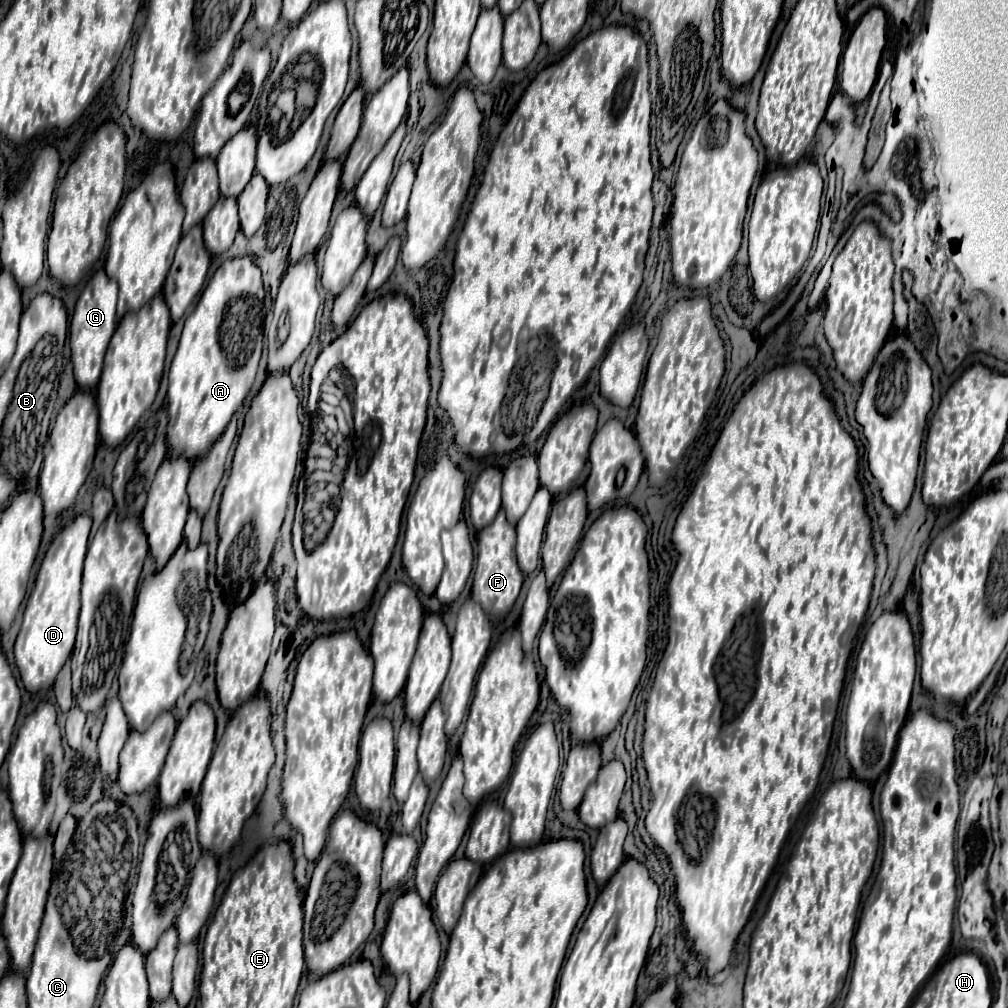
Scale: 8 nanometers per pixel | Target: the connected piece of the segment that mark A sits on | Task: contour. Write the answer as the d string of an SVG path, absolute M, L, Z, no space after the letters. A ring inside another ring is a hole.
M250 257L224 261L202 291L200 301L184 323L174 357L176 363L172 359L168 375L166 438L172 457L202 457L242 405L262 353L262 303L260 269ZM258 335L258 349L252 351L252 341L258 341Z

